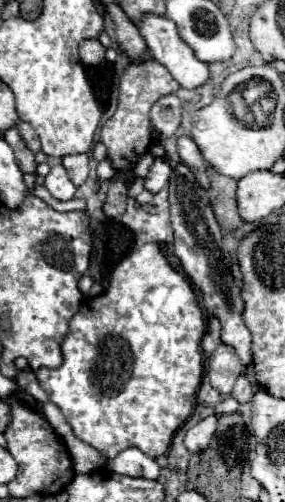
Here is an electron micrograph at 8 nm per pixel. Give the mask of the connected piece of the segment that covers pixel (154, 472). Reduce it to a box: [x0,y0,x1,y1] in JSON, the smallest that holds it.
[106,448,160,480]

